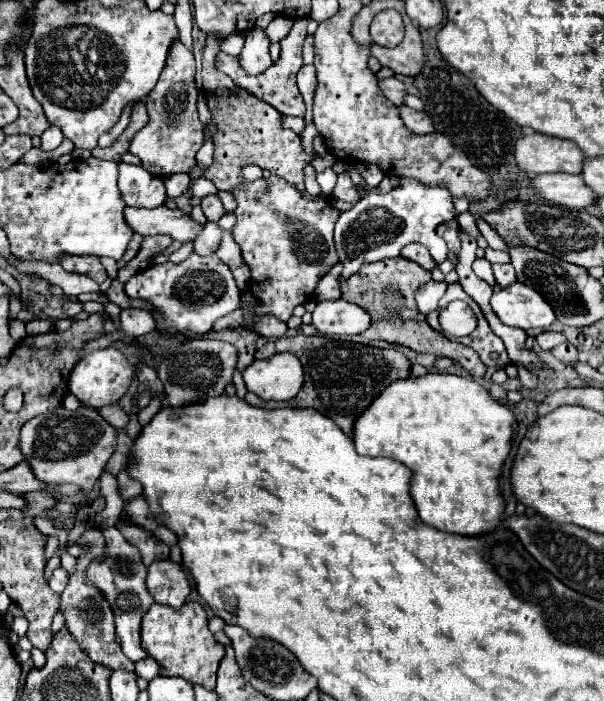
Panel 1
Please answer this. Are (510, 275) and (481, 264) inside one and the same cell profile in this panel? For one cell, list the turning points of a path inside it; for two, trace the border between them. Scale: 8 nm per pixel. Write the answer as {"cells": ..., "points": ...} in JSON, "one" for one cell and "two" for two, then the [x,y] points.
{"cells":"two","points":[[491,265],[494,278],[497,282],[496,288]]}

